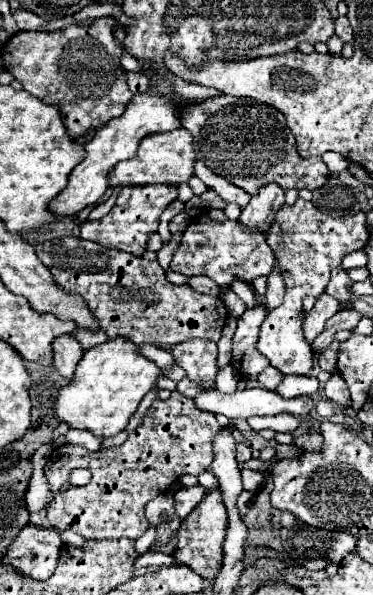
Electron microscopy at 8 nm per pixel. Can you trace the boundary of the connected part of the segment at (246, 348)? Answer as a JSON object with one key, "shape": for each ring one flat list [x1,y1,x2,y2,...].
{"shape":[[263,305,247,309,237,323,237,331,233,335,233,351,231,351,231,367,243,379,257,379,259,373,269,365,269,361,257,351,259,327,267,315]]}

